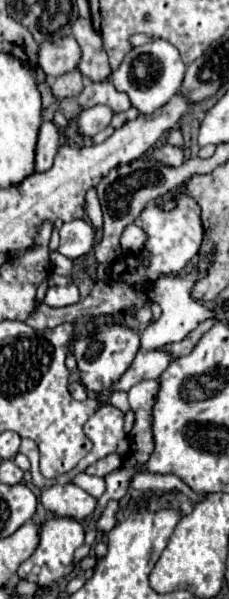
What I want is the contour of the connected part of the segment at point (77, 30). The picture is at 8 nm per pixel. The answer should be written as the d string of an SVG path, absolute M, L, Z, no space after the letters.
M78 18L78 22L72 26L72 36L82 48L80 72L92 82L106 80L112 70L108 66L108 56L102 48L102 38L100 34L96 34L96 30L92 30L92 22L88 18Z

